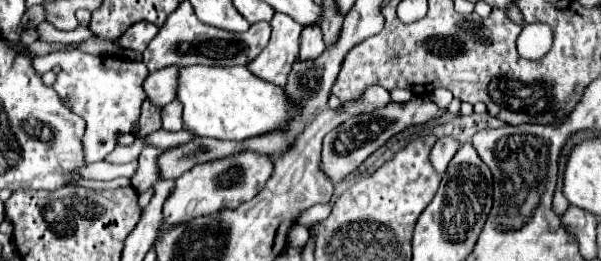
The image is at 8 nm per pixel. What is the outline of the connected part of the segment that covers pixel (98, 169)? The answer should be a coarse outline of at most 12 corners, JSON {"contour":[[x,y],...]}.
{"contour":[[137,161],[127,165],[93,163],[83,171],[85,179],[131,177]]}

